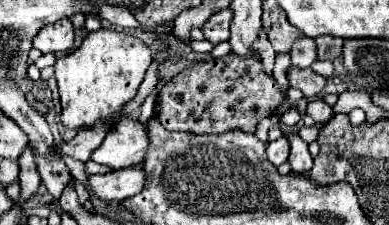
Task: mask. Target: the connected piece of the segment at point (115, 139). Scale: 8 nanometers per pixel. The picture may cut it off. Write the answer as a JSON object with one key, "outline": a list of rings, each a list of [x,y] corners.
{"outline":[[[123,116],[117,120],[115,132],[109,132],[103,144],[93,152],[93,160],[119,170],[143,162],[147,148],[147,128],[137,118]]]}

